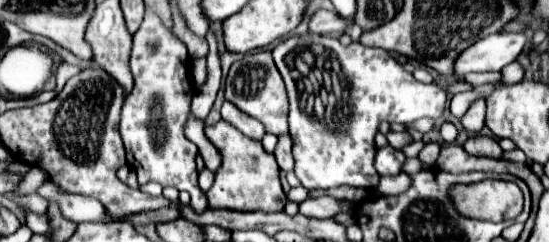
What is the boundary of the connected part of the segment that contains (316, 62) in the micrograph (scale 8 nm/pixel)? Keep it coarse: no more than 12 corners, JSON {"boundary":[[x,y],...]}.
{"boundary":[[304,33],[274,47],[308,189],[376,187],[382,121],[448,95],[384,49]]}

